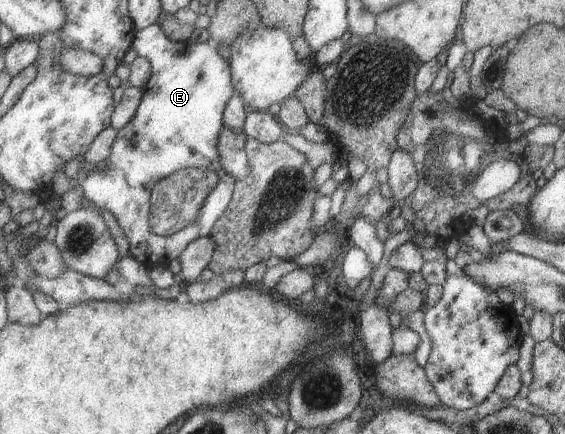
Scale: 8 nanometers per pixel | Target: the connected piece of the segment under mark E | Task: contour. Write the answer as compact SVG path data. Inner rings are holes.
M157 23L144 31L138 31L133 48L139 57L131 65L132 73L129 81L131 86L145 90L142 105L134 120L119 131L110 157L93 167L82 187L86 198L98 208L112 212L131 242L131 252L136 257L151 262L152 264L148 266L152 268L156 265L169 265L172 260L180 259L190 244L200 238L211 236L220 218L230 209L239 179L224 170L227 166L223 163L220 144L223 131L227 128L225 113L228 104L237 94L237 89L231 63L220 54L220 50L212 40L202 44L179 42L167 36L161 24ZM190 167L204 167L222 172L221 184L216 190L218 196L214 202L210 198L208 204L208 224L204 226L194 223L184 231L178 232L176 236L159 236L151 226L152 192L163 179Z

